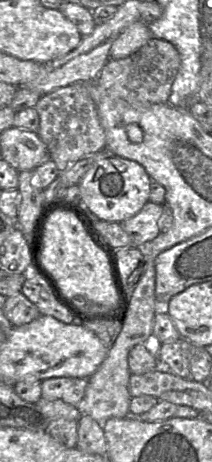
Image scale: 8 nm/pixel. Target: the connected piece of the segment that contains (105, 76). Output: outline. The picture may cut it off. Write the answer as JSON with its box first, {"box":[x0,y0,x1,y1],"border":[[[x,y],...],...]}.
{"box":[86,38,181,107],"border":[[[152,38],[147,43],[145,43],[142,47],[140,47],[135,53],[129,55],[128,57],[122,59],[109,59],[107,63],[104,65],[97,79],[95,81],[86,81],[86,82],[96,82],[100,87],[102,87],[106,91],[106,93],[112,99],[122,99],[127,103],[129,103],[130,105],[132,105],[133,107],[146,107],[153,104],[169,103],[171,88],[177,76],[177,73],[180,69],[180,64],[181,64],[180,54],[173,44],[163,39]]]}

